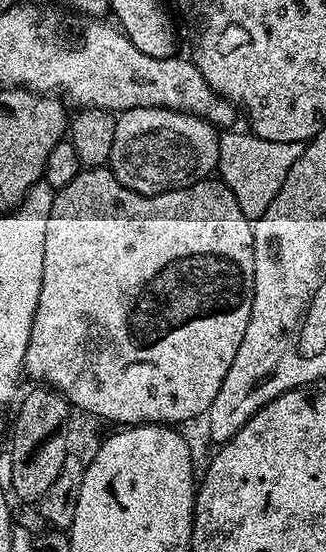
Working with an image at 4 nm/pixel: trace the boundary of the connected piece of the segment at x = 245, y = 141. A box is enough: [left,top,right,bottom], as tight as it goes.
[218,130,304,219]

